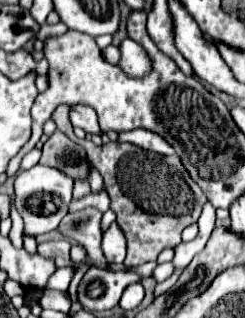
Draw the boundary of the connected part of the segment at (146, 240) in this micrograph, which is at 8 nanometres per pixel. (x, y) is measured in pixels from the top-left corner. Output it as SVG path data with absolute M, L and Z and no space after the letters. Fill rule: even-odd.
M60 105L56 113L52 115L52 119L56 121L62 133L66 133L66 136L86 149L88 159L100 171L104 179L104 189L108 191L112 201L110 209L116 213L116 223L122 229L128 243L128 255L124 263L128 267L136 267L148 261L156 261L162 249L176 247L182 241L180 233L184 231L184 227L198 221L202 207L206 203L206 195L186 173L186 167L182 165L176 153L164 157L152 151L144 151L130 143L108 143L108 145L96 147L89 138L79 139L75 136L68 113L70 113L70 105ZM184 195L186 195L186 201L184 201ZM142 205L188 205L190 211L186 215L176 217L168 213L148 211Z

